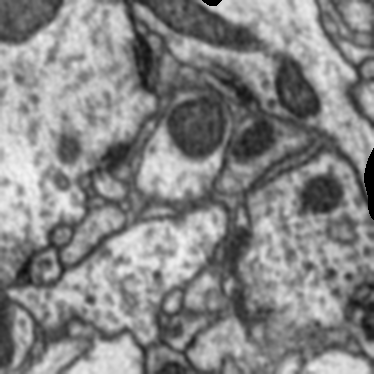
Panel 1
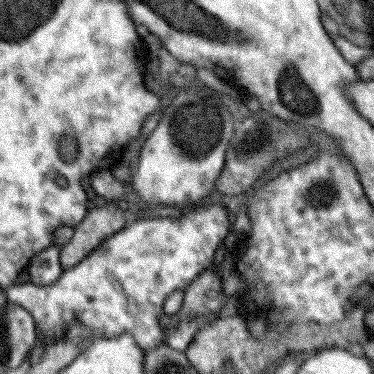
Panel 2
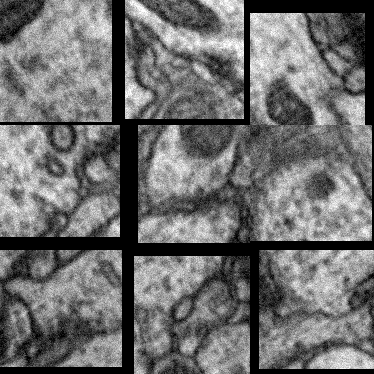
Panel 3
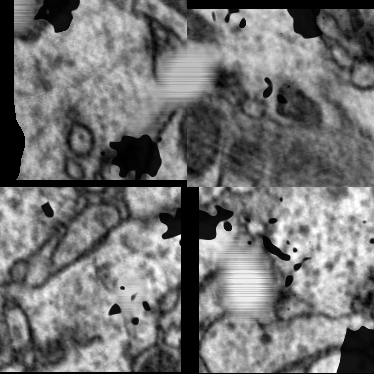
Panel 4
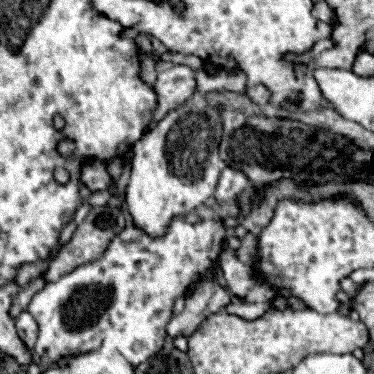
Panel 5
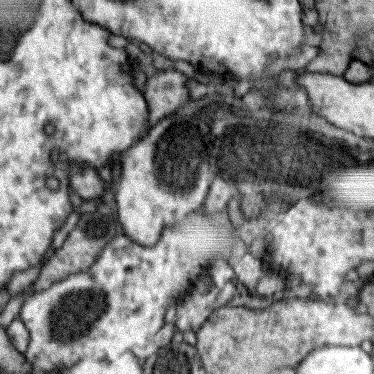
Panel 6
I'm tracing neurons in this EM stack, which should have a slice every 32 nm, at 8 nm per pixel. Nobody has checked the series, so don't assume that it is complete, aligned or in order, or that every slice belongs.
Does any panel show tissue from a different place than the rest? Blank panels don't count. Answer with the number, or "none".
none

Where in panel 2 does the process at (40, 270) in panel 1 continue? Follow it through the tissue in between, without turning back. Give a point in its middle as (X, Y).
(45, 270)

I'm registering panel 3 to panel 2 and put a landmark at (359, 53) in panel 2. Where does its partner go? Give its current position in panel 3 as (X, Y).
(349, 65)

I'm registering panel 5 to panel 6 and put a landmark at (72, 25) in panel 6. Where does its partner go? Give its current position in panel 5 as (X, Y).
(81, 18)

